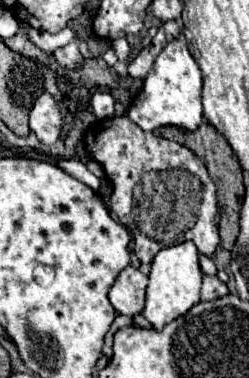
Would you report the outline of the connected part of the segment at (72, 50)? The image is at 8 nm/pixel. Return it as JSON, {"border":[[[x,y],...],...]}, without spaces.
{"border":[[[74,39],[72,43],[59,48],[53,53],[55,60],[60,66],[66,66],[66,68],[76,68],[78,64],[84,60],[83,55],[80,52],[80,40]]]}

